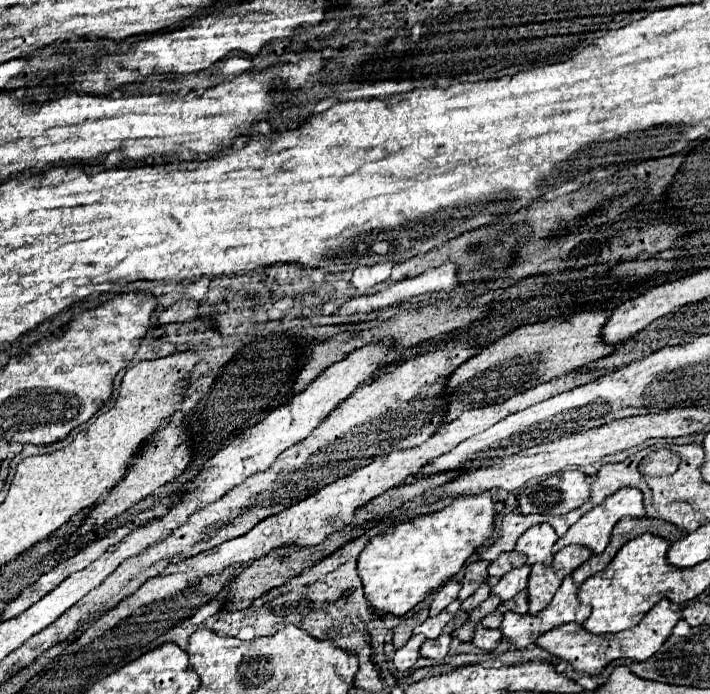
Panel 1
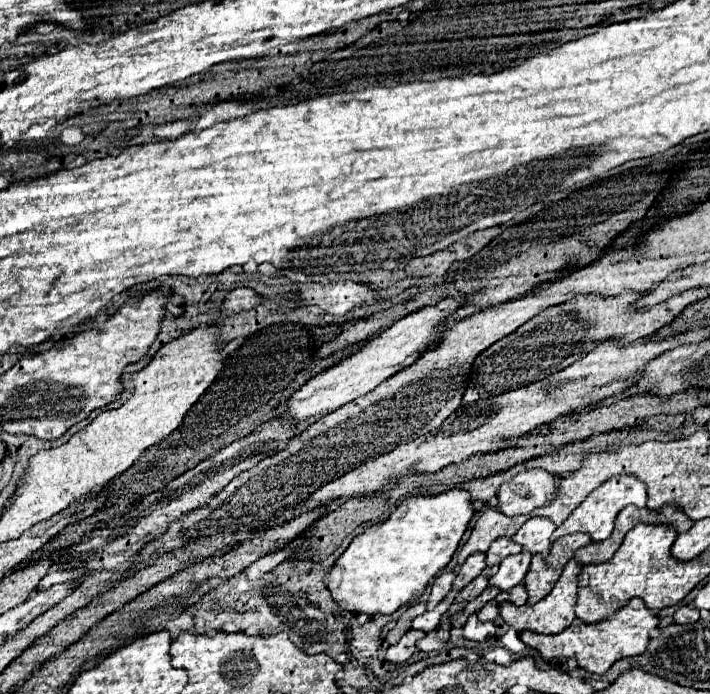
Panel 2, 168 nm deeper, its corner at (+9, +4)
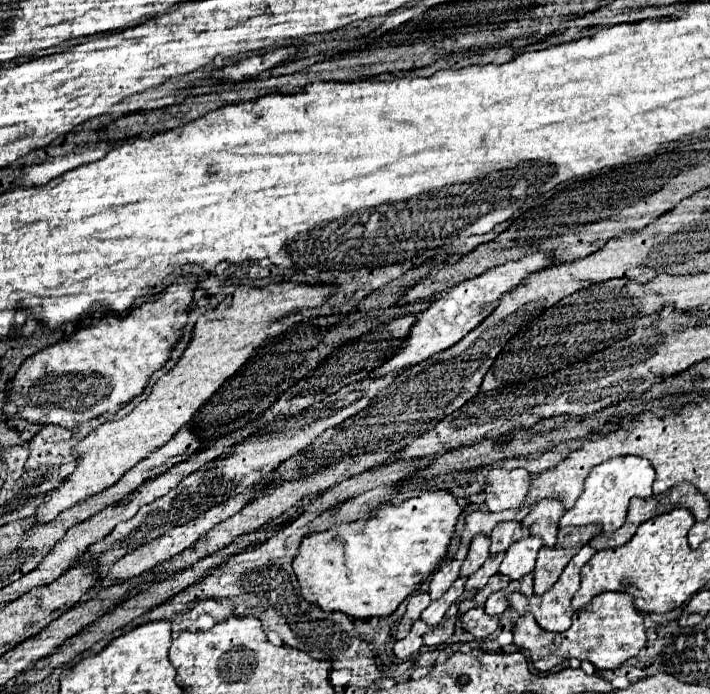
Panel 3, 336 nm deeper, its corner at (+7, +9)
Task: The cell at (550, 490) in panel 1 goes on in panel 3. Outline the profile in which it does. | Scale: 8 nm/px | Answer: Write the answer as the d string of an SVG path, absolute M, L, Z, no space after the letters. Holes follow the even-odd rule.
M491 469L485 477L485 505L491 513L519 509L527 495L531 475L525 469Z

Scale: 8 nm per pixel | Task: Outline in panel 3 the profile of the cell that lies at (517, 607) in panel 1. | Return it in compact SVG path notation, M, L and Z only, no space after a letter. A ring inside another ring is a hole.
M529 573L529 575L521 577L519 581L513 581L509 587L513 587L513 591L519 591L529 597L529 595L533 595L533 575Z

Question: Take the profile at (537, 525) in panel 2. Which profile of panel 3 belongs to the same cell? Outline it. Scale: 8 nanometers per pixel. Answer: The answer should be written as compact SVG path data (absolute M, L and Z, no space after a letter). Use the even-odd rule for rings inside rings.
M555 497L541 499L535 509L529 511L529 515L523 519L523 527L531 531L531 535L537 535L543 539L547 547L553 547L557 541L557 529L559 529L559 519L563 517L565 507L561 507L561 501Z

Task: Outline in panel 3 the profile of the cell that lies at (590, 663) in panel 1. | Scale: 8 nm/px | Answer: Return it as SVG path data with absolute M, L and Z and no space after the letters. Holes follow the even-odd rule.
M601 593L585 609L575 611L573 625L565 633L551 633L537 625L533 615L521 615L513 627L513 643L527 649L537 671L551 671L567 659L587 659L597 669L617 669L645 647L645 617L633 607L627 593Z

